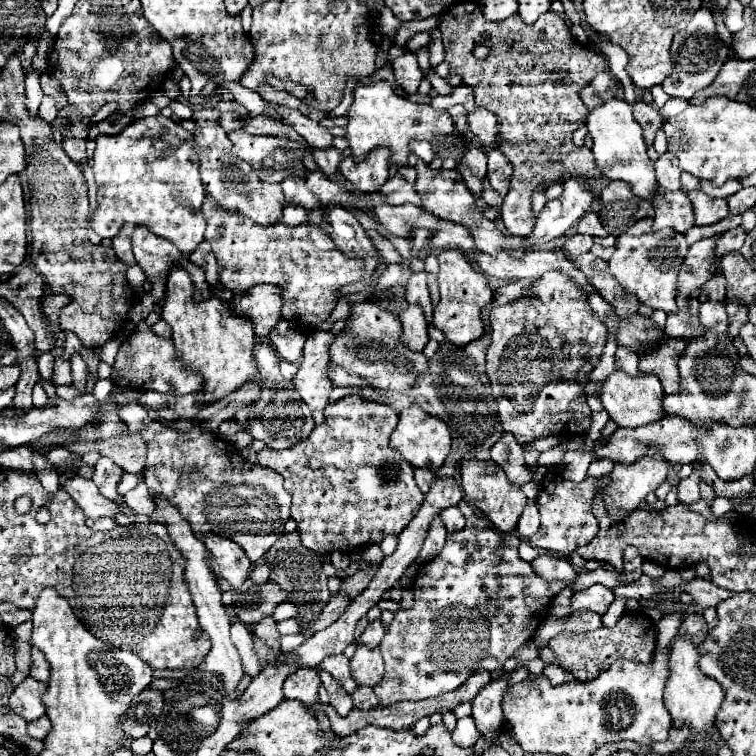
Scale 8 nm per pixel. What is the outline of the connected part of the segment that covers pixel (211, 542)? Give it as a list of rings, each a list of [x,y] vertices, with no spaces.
[[[215,533],[205,535],[205,547],[213,555],[211,567],[215,575],[229,581],[233,589],[239,589],[251,573],[251,561],[247,559],[245,551],[235,541],[229,541],[227,537]]]

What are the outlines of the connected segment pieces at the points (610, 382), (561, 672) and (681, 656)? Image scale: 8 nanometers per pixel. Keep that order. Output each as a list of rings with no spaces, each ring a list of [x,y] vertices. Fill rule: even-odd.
[[[617,369],[603,381],[599,389],[599,399],[607,409],[609,417],[619,427],[641,427],[665,417],[665,411],[661,409],[663,387],[661,387],[661,381],[651,373],[639,373],[637,377],[631,377],[623,369]]]
[[[549,665],[549,667],[545,667],[543,675],[551,681],[551,685],[563,685],[563,683],[575,681],[575,677],[573,677],[571,673],[567,673],[565,669],[561,669],[559,665]]]
[[[675,637],[671,645],[671,657],[669,657],[669,679],[665,685],[665,705],[667,711],[673,717],[673,725],[677,729],[689,727],[693,733],[705,733],[713,735],[717,731],[715,717],[721,709],[721,703],[725,699],[725,693],[721,685],[715,679],[709,679],[701,673],[699,665],[699,653],[697,647],[691,641],[685,641],[683,637]]]

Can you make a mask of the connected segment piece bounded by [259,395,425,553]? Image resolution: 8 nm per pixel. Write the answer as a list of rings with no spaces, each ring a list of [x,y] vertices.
[[[347,395],[325,409],[325,423],[315,425],[305,441],[299,441],[291,449],[265,449],[259,453],[259,465],[283,475],[285,489],[293,495],[291,517],[297,521],[301,543],[307,549],[315,553],[349,551],[349,547],[379,543],[387,533],[401,533],[401,529],[409,525],[425,495],[415,485],[413,465],[389,447],[389,435],[395,429],[397,419],[397,413],[389,407],[379,407],[377,411],[373,403],[367,403],[357,395]]]

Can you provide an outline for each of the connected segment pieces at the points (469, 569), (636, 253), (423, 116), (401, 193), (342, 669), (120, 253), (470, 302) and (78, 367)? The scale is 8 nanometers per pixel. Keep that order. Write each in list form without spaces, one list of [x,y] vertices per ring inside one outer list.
[[[463,499],[459,501],[459,507],[467,519],[465,529],[457,533],[447,533],[447,541],[441,553],[433,561],[419,567],[413,583],[413,607],[395,611],[395,617],[385,633],[385,641],[381,641],[379,645],[385,659],[385,677],[379,685],[373,687],[373,691],[379,697],[381,707],[389,707],[399,701],[421,701],[447,691],[455,691],[469,679],[469,675],[479,669],[501,671],[503,663],[533,637],[539,621],[545,619],[553,597],[565,585],[573,585],[575,589],[579,585],[579,589],[585,589],[593,583],[603,583],[605,587],[613,589],[615,585],[621,585],[621,579],[625,577],[623,573],[611,569],[609,563],[603,563],[595,571],[579,571],[575,583],[545,581],[535,575],[527,561],[519,557],[517,547],[521,539],[517,531],[503,533],[495,529],[485,515],[477,515]]]
[[[641,219],[633,227],[629,227],[623,235],[617,237],[617,251],[609,259],[609,269],[617,277],[617,281],[631,293],[639,297],[639,301],[651,309],[661,309],[665,313],[677,311],[675,293],[677,293],[677,273],[687,255],[687,241],[681,233],[669,229],[669,236],[679,236],[679,245],[659,245],[661,233],[651,229],[653,219]]]
[[[377,81],[371,85],[359,85],[355,87],[353,93],[353,103],[347,111],[349,123],[347,123],[347,141],[349,147],[353,149],[353,159],[363,161],[371,151],[379,147],[391,149],[389,163],[397,165],[407,165],[407,157],[411,153],[409,143],[411,139],[421,139],[421,141],[441,141],[437,143],[437,155],[441,159],[455,159],[461,161],[467,143],[465,137],[457,131],[451,115],[447,111],[433,109],[429,103],[413,103],[401,95],[395,93],[393,85],[389,81]]]
[[[399,173],[391,177],[379,191],[387,195],[387,201],[391,205],[401,205],[401,203],[413,203],[417,207],[421,205],[421,197],[419,193],[415,193],[415,187],[409,181],[405,181],[405,177]]]
[[[335,655],[335,657],[327,657],[325,661],[321,661],[319,665],[323,671],[331,673],[337,683],[351,695],[355,689],[357,689],[357,683],[351,675],[351,667],[349,667],[349,659],[345,655]]]
[[[123,227],[117,237],[113,239],[113,251],[115,255],[125,261],[127,265],[133,265],[135,259],[133,259],[133,253],[131,253],[131,233],[133,233],[133,227]]]
[[[443,249],[439,255],[439,265],[441,265],[441,271],[439,271],[439,289],[441,289],[441,301],[437,303],[435,311],[433,311],[433,325],[437,329],[441,329],[447,337],[447,341],[451,341],[453,345],[467,345],[475,339],[479,339],[485,329],[483,329],[483,323],[481,323],[481,307],[485,307],[491,299],[493,299],[493,291],[489,287],[489,281],[473,271],[471,263],[467,261],[467,257],[461,253],[461,251],[455,251],[455,249]]]
[[[73,353],[71,359],[69,359],[69,363],[71,363],[71,369],[73,369],[73,377],[75,377],[73,385],[75,385],[77,389],[85,391],[85,383],[87,383],[87,365],[85,365],[83,357],[81,357],[79,353]]]

